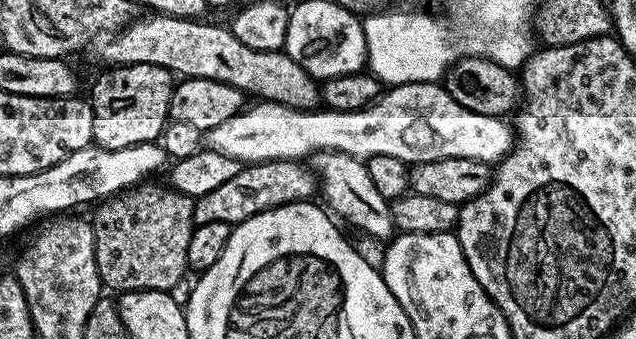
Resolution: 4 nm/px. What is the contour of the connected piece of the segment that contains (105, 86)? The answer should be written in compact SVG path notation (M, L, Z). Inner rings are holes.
M150 63L113 65L96 77L92 85L92 140L101 149L147 145L161 136L169 116L174 77L167 69Z

